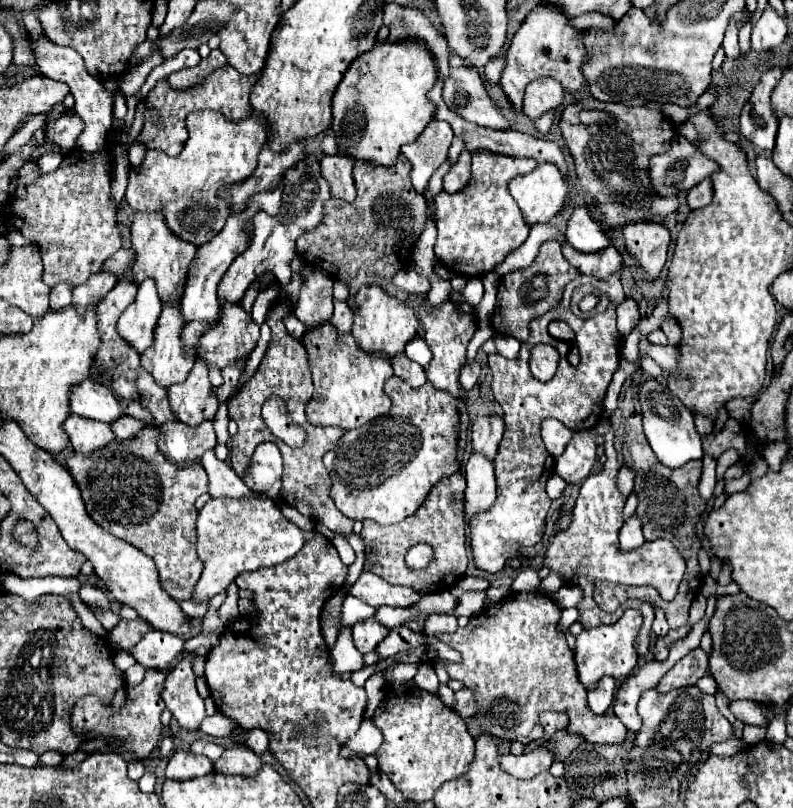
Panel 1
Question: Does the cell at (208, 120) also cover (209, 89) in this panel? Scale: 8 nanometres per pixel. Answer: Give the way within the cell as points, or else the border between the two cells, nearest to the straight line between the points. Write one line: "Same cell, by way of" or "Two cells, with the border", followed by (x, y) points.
Two cells, with the border (164, 152), (168, 156), (176, 157), (182, 151), (183, 145), (188, 140), (186, 118), (192, 112), (215, 110), (231, 121), (243, 120), (252, 114)

